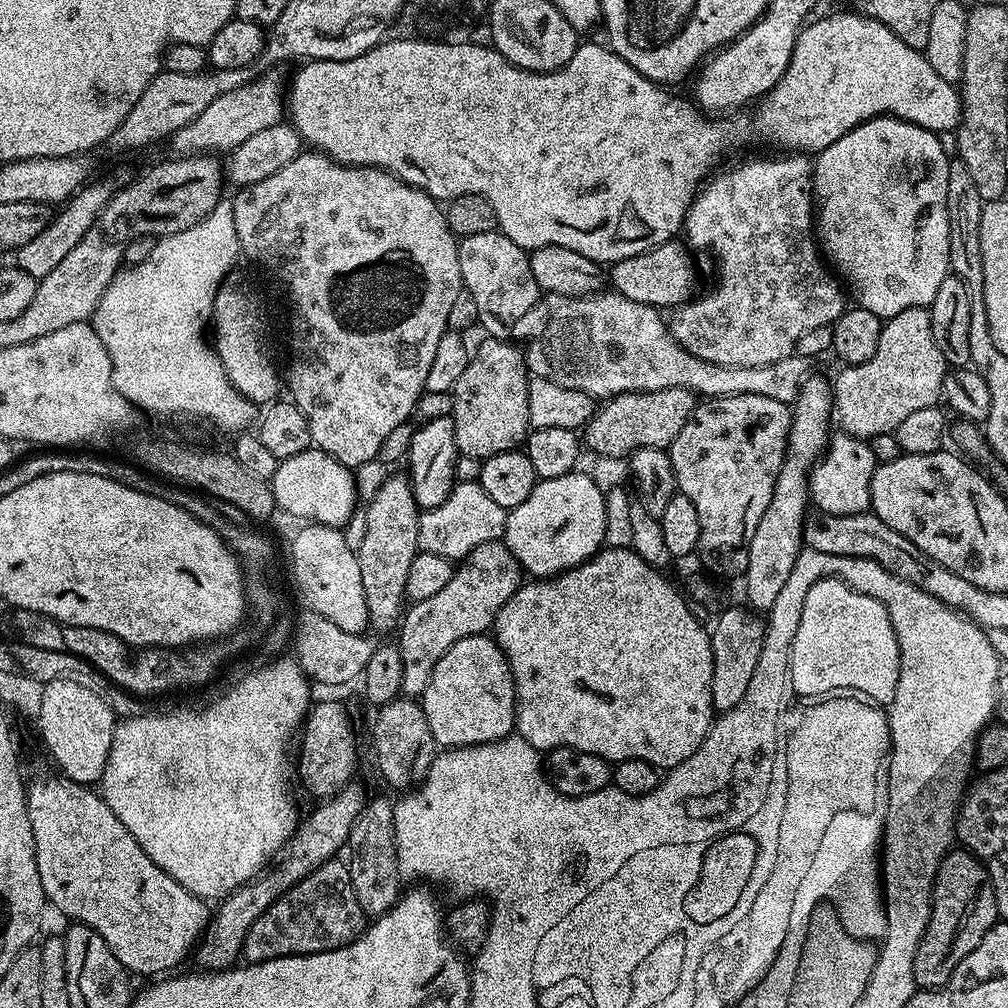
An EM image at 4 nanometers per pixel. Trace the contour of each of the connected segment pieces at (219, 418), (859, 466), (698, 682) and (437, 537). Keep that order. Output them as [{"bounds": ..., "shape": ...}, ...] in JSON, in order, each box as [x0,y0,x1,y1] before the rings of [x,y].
[{"bounds":[90,202,258,434],"shape":[[[221,202],[214,206],[214,210],[206,218],[202,218],[202,222],[190,226],[190,230],[182,230],[178,234],[159,237],[150,258],[146,258],[146,262],[141,264],[121,267],[120,271],[116,273],[116,277],[110,282],[106,294],[102,294],[90,323],[95,328],[98,338],[102,338],[102,346],[106,346],[106,350],[110,354],[114,386],[131,404],[136,405],[141,413],[149,412],[152,416],[189,416],[192,420],[205,420],[206,423],[213,424],[214,427],[221,428],[224,432],[232,432],[231,434],[240,434],[253,427],[258,416],[257,405],[250,403],[242,394],[238,394],[238,390],[234,390],[230,378],[226,378],[226,370],[222,370],[222,362],[216,357],[215,347],[210,343],[209,337],[208,340],[204,337],[204,331],[207,328],[209,331],[210,328],[216,291],[227,281],[224,279],[227,278],[228,271],[235,266],[236,256],[240,255],[238,230],[234,228],[234,210],[231,203]]]},{"bounds":[808,434,877,514],"shape":[[[847,434],[833,435],[808,476],[808,495],[819,511],[830,514],[862,514],[872,506],[870,486],[877,461],[869,441]]]},{"bounds":[494,547,714,770],"shape":[[[605,547],[591,560],[578,565],[577,568],[571,568],[569,572],[564,572],[560,576],[521,583],[520,589],[496,611],[494,639],[508,659],[516,687],[515,731],[523,740],[530,742],[530,746],[534,746],[537,752],[547,754],[553,748],[573,748],[586,750],[586,754],[594,754],[609,762],[641,760],[650,762],[655,768],[671,770],[686,762],[686,758],[690,758],[690,754],[694,754],[694,750],[702,746],[714,719],[710,694],[710,682],[714,674],[712,638],[709,629],[703,628],[699,618],[688,609],[689,601],[687,599],[684,601],[680,597],[679,590],[663,576],[664,574],[661,569],[647,564],[631,548]]]},{"bounds":[419,482,508,562],"shape":[[[478,482],[453,485],[442,506],[427,509],[420,517],[419,549],[451,562],[463,560],[478,546],[503,539],[508,510],[490,498]]]}]

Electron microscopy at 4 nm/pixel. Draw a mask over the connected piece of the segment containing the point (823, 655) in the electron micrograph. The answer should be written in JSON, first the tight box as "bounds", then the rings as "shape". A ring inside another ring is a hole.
{"bounds":[789,579,900,706],"shape":[[[820,579],[810,586],[789,648],[791,691],[818,698],[847,690],[887,706],[897,693],[900,668],[900,647],[889,612],[877,599],[853,590],[840,579]]]}

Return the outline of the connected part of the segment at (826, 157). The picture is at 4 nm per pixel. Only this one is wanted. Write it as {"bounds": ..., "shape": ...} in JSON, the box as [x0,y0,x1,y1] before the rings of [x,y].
{"bounds":[812,116,950,318],"shape":[[[876,116],[842,134],[838,142],[826,146],[815,157],[812,198],[818,247],[850,292],[852,287],[855,303],[875,316],[887,318],[902,314],[902,310],[928,308],[934,302],[934,294],[938,294],[938,286],[950,274],[950,222],[946,206],[950,156],[944,153],[940,140],[943,139],[937,133],[896,116]]]}

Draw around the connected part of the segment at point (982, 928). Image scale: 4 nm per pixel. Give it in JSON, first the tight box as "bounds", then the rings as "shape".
{"bounds":[914,850,997,990],"shape":[[[950,850],[942,858],[936,871],[936,881],[932,884],[932,913],[930,922],[924,931],[922,942],[918,946],[918,954],[914,958],[914,978],[917,989],[927,990],[941,988],[954,974],[958,962],[970,954],[986,938],[986,934],[997,924],[996,895],[992,889],[992,879],[988,877],[988,869],[984,861],[967,850]]]}

